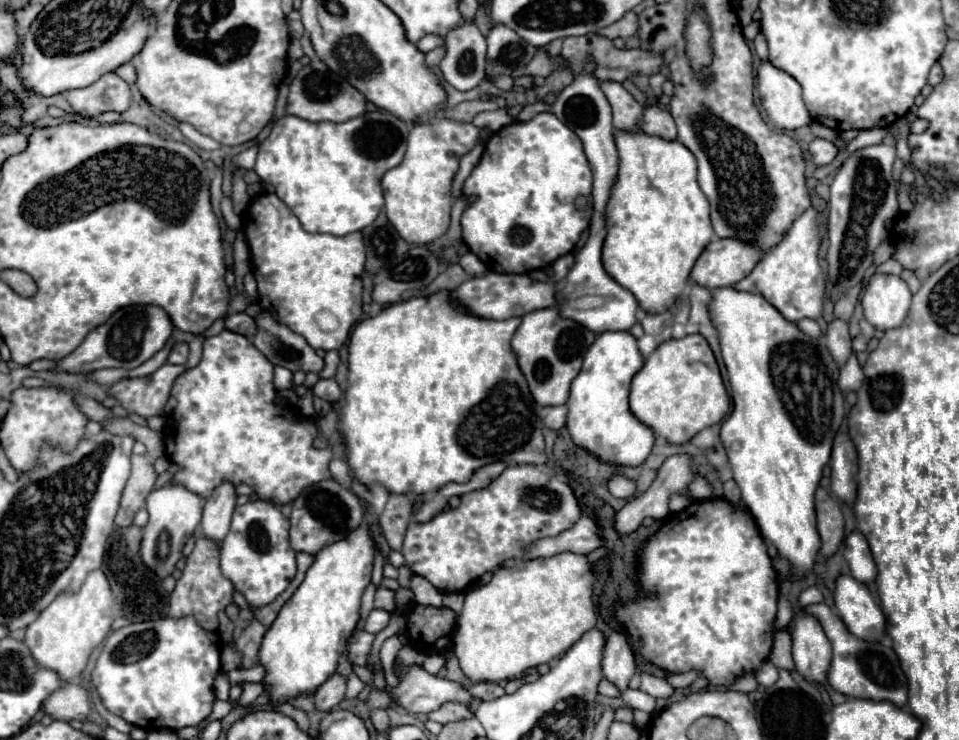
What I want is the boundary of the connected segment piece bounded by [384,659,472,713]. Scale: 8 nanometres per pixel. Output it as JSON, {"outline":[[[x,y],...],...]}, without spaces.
{"outline":[[[394,659],[392,667],[398,683],[394,687],[386,687],[384,691],[410,713],[430,713],[446,701],[466,705],[472,699],[472,695],[458,683],[432,675],[422,665],[406,665],[400,659]]]}

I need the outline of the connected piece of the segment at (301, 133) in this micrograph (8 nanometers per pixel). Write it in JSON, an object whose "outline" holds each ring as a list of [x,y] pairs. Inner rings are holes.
{"outline":[[[366,111],[360,117],[348,119],[344,123],[310,123],[294,115],[284,115],[270,131],[270,135],[258,145],[258,159],[254,171],[264,183],[276,189],[276,195],[292,209],[308,233],[330,233],[348,235],[360,231],[374,223],[378,217],[384,195],[382,195],[382,175],[388,169],[400,165],[406,153],[406,139],[410,133],[410,123],[398,119],[388,111]]]}

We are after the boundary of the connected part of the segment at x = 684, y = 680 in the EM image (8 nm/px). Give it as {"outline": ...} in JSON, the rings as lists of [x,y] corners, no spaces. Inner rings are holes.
{"outline":[[[686,671],[686,673],[680,673],[680,675],[668,677],[668,683],[672,687],[688,687],[688,685],[692,685],[698,679],[698,675],[700,675],[698,671]]]}

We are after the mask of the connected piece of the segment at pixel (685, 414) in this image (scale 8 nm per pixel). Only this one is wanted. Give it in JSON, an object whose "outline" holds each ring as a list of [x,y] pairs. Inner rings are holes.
{"outline":[[[698,333],[664,341],[634,375],[630,409],[642,423],[652,427],[654,433],[664,435],[670,443],[686,443],[698,431],[720,423],[730,409],[730,399],[708,341]]]}

